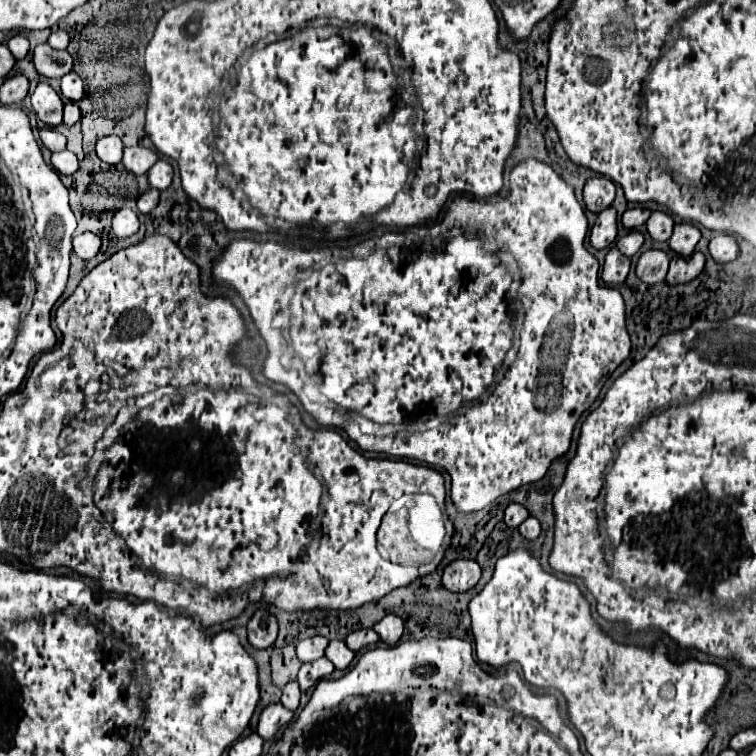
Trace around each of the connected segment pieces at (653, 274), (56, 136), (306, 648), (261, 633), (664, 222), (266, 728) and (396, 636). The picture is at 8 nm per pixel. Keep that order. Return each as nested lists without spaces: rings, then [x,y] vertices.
[[[646,250],[642,252],[638,266],[636,266],[636,274],[640,280],[648,282],[648,284],[658,284],[664,282],[666,272],[668,272],[668,254],[664,250]]]
[[[50,128],[40,130],[40,140],[42,140],[42,144],[44,144],[50,152],[58,152],[58,150],[64,150],[64,148],[66,148],[66,138],[64,138],[60,132],[50,130]]]
[[[312,636],[312,638],[306,638],[306,640],[300,640],[298,646],[296,646],[296,656],[302,660],[302,662],[312,662],[312,660],[318,660],[324,656],[324,650],[328,646],[328,638],[324,636]]]
[[[258,608],[248,620],[248,640],[254,648],[270,648],[278,636],[278,620],[268,608]]]
[[[654,210],[652,216],[646,222],[648,234],[656,240],[656,242],[666,242],[672,236],[672,228],[674,228],[674,220],[670,214],[662,212],[662,210]]]
[[[270,704],[262,710],[260,714],[260,722],[258,722],[258,734],[264,740],[270,740],[282,726],[286,726],[292,720],[292,712],[288,708],[284,708],[282,704]]]
[[[388,614],[384,616],[376,626],[374,626],[376,634],[380,636],[380,640],[388,646],[394,646],[400,642],[402,638],[402,632],[404,632],[404,622],[402,618],[398,618],[396,614]]]

